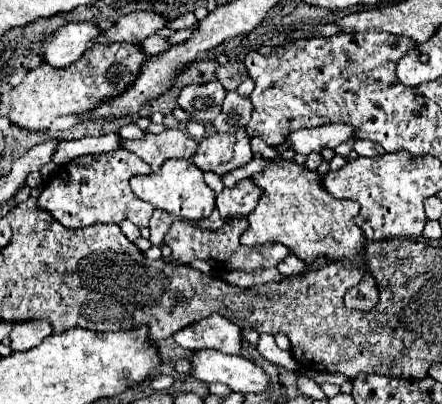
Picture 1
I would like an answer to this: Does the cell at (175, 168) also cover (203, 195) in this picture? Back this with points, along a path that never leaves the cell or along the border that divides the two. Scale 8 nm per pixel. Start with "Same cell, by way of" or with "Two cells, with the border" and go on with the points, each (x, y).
Same cell, by way of (178, 184)

